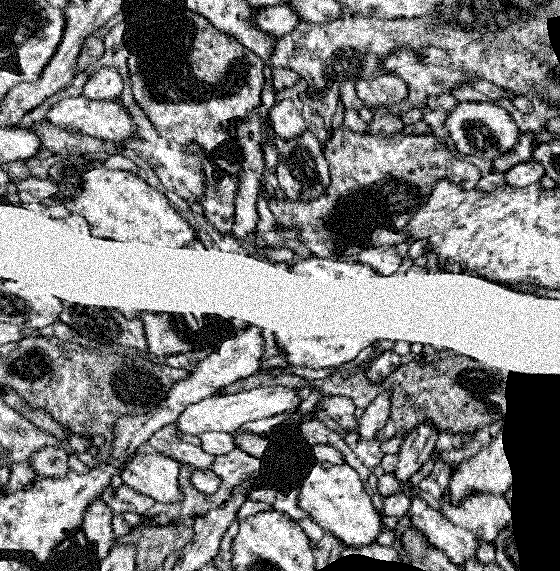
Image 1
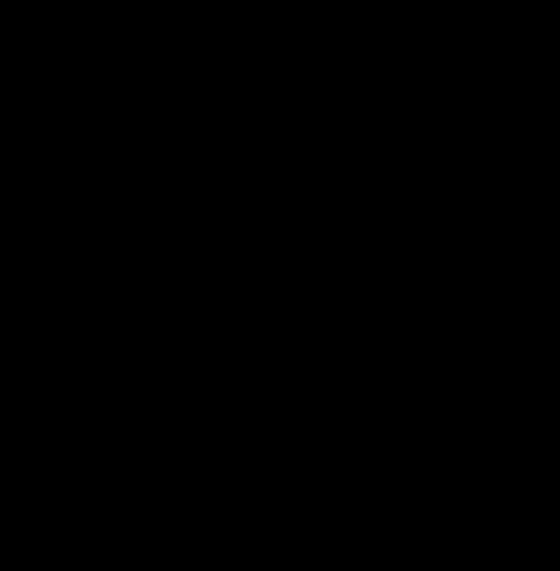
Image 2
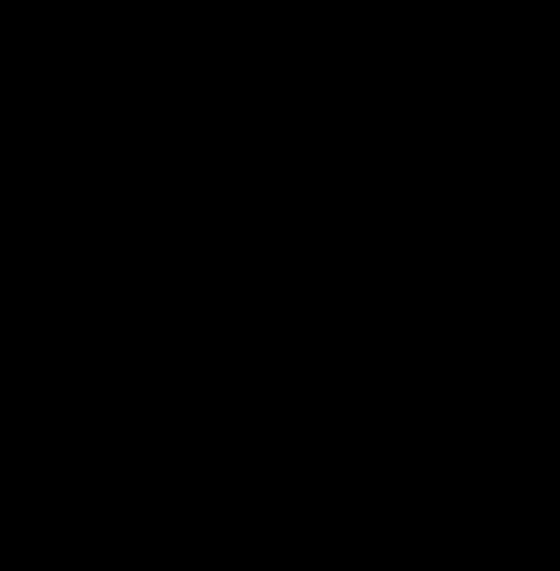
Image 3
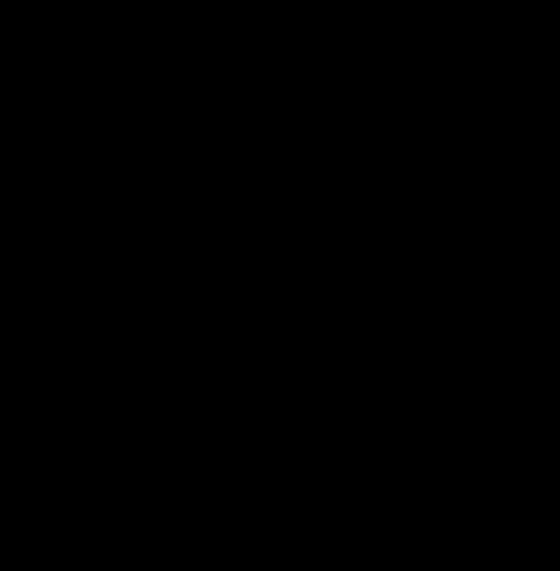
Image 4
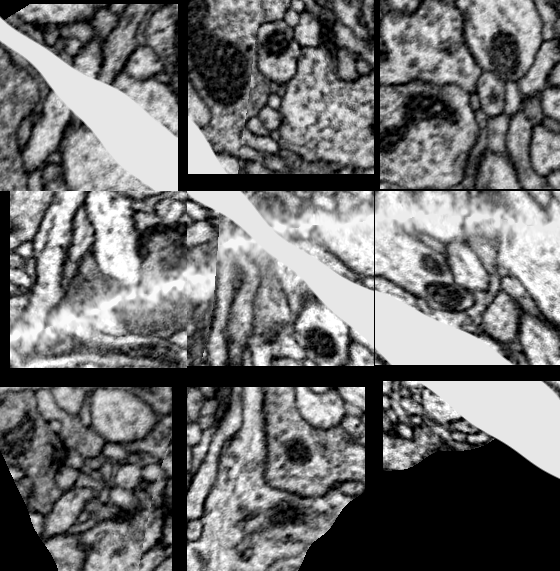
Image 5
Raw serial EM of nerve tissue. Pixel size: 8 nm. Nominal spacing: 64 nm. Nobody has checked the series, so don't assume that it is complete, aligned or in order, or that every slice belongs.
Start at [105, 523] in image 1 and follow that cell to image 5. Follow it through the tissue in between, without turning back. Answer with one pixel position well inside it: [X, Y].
[69, 506]

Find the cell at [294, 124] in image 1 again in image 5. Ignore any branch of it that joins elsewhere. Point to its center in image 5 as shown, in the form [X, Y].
[308, 33]

